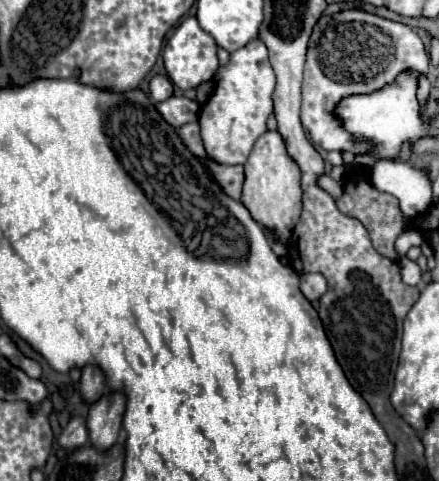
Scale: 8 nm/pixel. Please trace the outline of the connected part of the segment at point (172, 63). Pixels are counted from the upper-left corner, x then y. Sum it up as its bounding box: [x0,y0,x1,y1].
[163,16,219,90]

